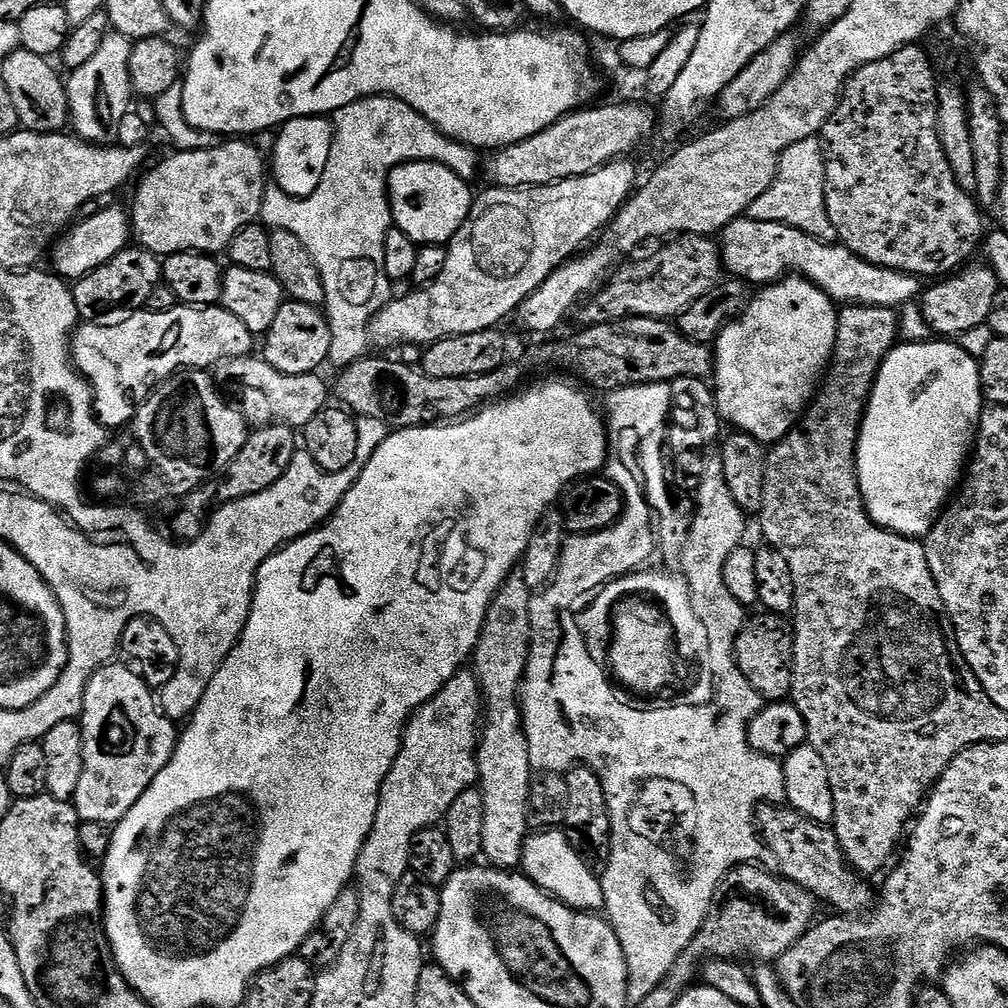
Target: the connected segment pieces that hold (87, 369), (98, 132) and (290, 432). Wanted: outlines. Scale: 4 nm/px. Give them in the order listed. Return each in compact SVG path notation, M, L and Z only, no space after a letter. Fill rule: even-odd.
M177 306L165 312L136 312L126 322L118 322L118 326L98 326L81 323L72 333L70 341L70 359L77 372L87 380L92 388L92 406L96 419L109 430L120 428L123 424L131 425L136 412L144 405L144 401L181 370L212 370L212 367L223 365L230 360L241 360L244 356L253 355L252 340L254 333L246 330L242 318L234 318L222 306L211 308L190 308Z
M110 30L90 61L73 69L69 75L71 78L67 79L66 87L70 128L80 139L101 146L111 145L115 141L118 122L122 122L122 114L129 112L134 100L128 70L131 53L132 44L128 37Z
M265 424L257 427L249 435L242 450L234 454L234 462L230 462L230 466L226 466L215 481L217 501L220 504L229 504L274 486L274 482L284 479L284 475L297 454L297 429L285 424Z

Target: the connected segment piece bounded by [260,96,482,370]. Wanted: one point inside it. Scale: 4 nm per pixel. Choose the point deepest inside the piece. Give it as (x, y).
(344, 224)

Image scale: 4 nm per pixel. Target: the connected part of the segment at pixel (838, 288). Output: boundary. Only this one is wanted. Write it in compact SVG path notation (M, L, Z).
M746 214L741 216L739 220L730 222L725 226L723 232L719 233L718 247L723 271L729 277L749 286L767 286L775 284L777 280L782 280L786 276L799 274L814 286L822 289L831 300L839 302L841 305L865 304L866 306L895 309L899 309L902 304L913 303L922 292L922 287L920 288L920 284L922 284L921 277L911 276L905 272L890 270L882 266L874 266L839 242L819 240L794 226L782 222L752 220Z

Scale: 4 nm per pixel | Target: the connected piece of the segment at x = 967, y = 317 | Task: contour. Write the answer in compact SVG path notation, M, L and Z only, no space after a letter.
M965 267L933 283L936 285L919 297L918 303L928 323L929 333L940 338L959 338L966 330L974 330L974 326L987 324L990 306L994 306L994 298L999 294L1002 285L991 268L972 267Z

